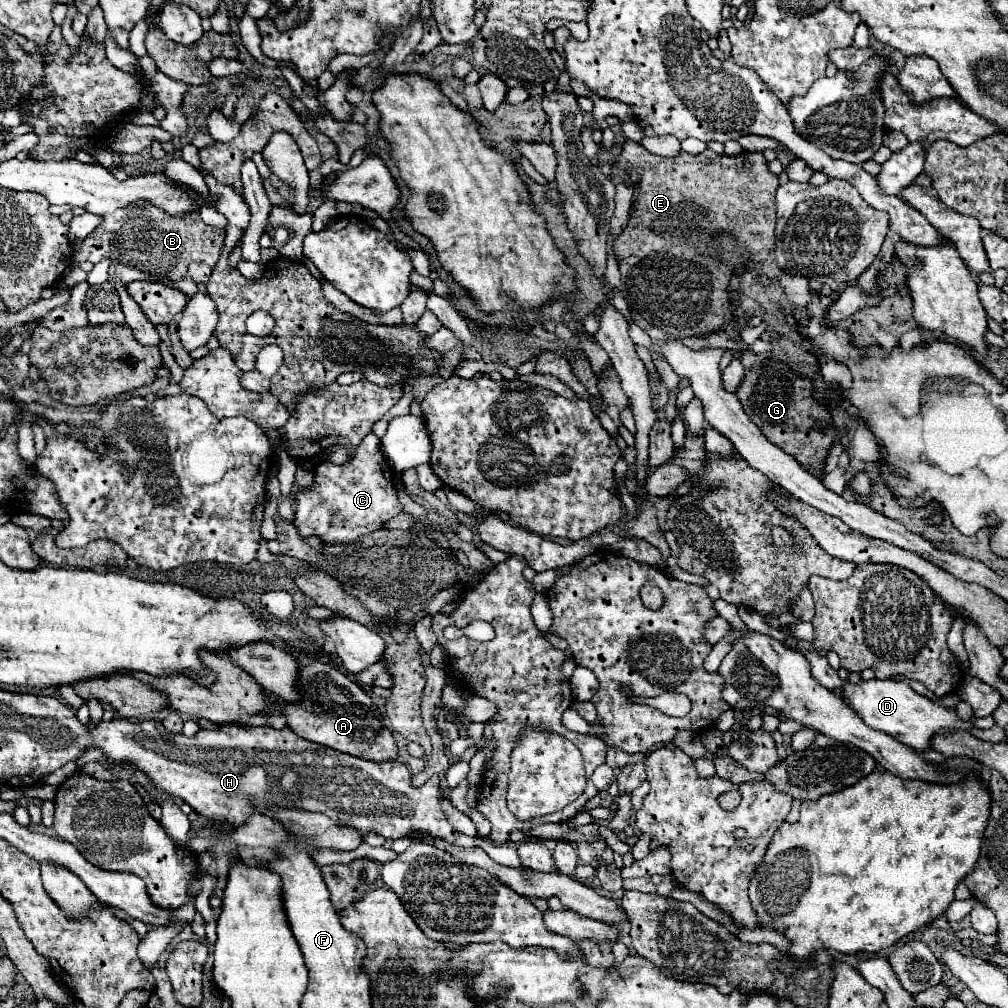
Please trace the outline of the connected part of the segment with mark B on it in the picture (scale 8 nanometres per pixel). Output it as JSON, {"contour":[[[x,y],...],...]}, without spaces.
{"contour":[[[135,203],[133,207],[125,207],[121,211],[105,215],[103,223],[97,227],[97,239],[89,235],[77,247],[73,259],[75,263],[99,263],[103,257],[111,257],[113,264],[109,268],[109,275],[117,275],[123,283],[135,279],[155,279],[161,283],[173,283],[187,275],[187,267],[191,261],[203,261],[209,267],[215,267],[223,247],[223,239],[225,231],[203,223],[199,215],[173,219],[163,211],[149,207],[149,203]]]}

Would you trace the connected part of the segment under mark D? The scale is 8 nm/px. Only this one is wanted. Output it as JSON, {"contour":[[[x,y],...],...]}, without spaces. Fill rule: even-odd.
{"contour":[[[871,679],[871,681],[861,681],[857,685],[847,683],[843,687],[843,695],[849,701],[849,707],[853,707],[869,727],[895,737],[897,741],[909,747],[915,747],[917,751],[931,749],[931,739],[943,729],[969,731],[973,727],[971,719],[961,719],[955,709],[941,707],[939,703],[915,693],[903,681]]]}

